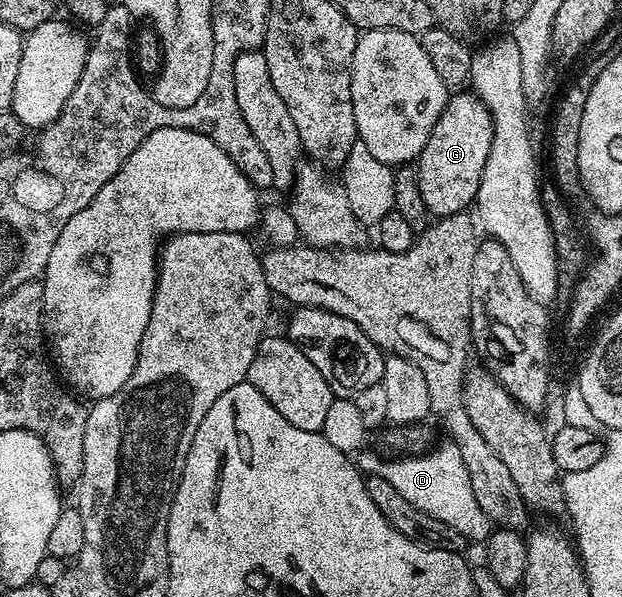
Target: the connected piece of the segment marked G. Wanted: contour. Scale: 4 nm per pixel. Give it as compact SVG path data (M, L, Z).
M455 93L448 98L447 110L443 112L443 115L437 121L437 125L433 129L433 133L429 133L429 141L425 141L425 149L420 153L417 160L417 170L419 172L419 184L421 185L421 197L425 200L428 212L432 216L442 217L445 215L458 215L466 212L476 202L475 194L478 192L478 186L481 185L482 174L485 170L487 160L489 160L490 146L493 145L494 139L494 121L491 119L489 109L483 104L482 100L474 93L468 93L468 95L459 95L463 93Z

